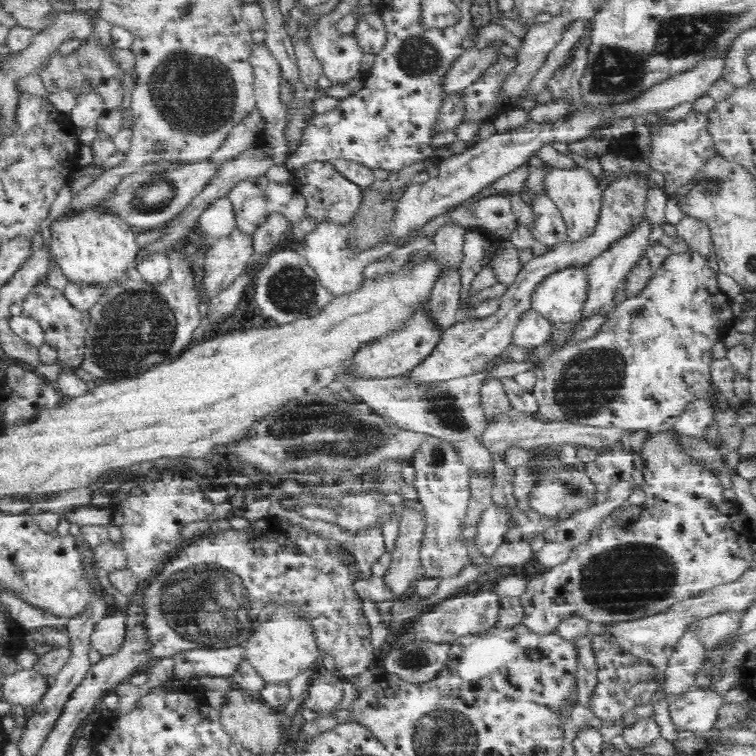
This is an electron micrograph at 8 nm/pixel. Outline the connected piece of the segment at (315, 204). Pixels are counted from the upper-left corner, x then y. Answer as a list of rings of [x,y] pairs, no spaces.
[[[330,161],[306,164],[304,168],[296,171],[295,179],[296,188],[307,201],[307,217],[311,217],[318,223],[333,223],[340,227],[351,224],[363,202],[363,189],[339,174],[330,165]]]

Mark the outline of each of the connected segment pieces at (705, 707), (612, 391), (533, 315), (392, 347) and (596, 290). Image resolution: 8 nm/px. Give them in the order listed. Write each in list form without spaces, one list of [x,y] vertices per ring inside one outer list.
[[[708,686],[692,687],[691,692],[670,700],[670,718],[676,732],[690,732],[696,737],[711,738],[718,710],[725,703],[724,698],[710,691]]]
[[[686,251],[682,254],[668,256],[664,264],[655,272],[650,279],[650,283],[636,296],[627,298],[622,304],[616,305],[614,312],[607,318],[606,322],[599,328],[594,336],[577,343],[572,342],[560,347],[552,356],[548,356],[536,370],[536,383],[532,390],[533,397],[537,402],[535,416],[545,423],[564,422],[584,426],[607,427],[636,430],[648,430],[649,433],[659,433],[672,431],[680,416],[687,411],[688,404],[695,400],[712,400],[714,392],[710,390],[712,348],[716,342],[726,338],[735,323],[736,316],[732,312],[731,299],[720,290],[718,284],[718,274],[707,265],[708,256],[700,255],[696,252]]]
[[[530,309],[518,321],[513,332],[512,344],[520,348],[534,348],[545,343],[551,335],[551,322]]]
[[[425,298],[424,301],[413,308],[399,329],[377,337],[358,347],[355,350],[356,354],[354,354],[354,368],[350,368],[350,371],[356,371],[362,377],[388,378],[406,375],[413,368],[422,364],[432,354],[436,346],[438,346],[444,331],[436,323],[435,317],[432,316],[429,298]]]
[[[645,218],[645,222],[641,223],[636,233],[623,237],[618,240],[618,242],[614,242],[614,244],[609,246],[606,252],[593,258],[589,264],[585,266],[588,281],[588,296],[584,308],[581,310],[584,316],[589,316],[593,313],[598,314],[598,312],[600,313],[600,310],[602,310],[602,306],[613,303],[613,298],[618,290],[618,284],[620,284],[621,280],[627,278],[632,267],[640,260],[642,252],[647,249],[651,233],[650,223],[648,223]]]

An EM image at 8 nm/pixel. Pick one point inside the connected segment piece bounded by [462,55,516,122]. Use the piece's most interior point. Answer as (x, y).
(481, 97)

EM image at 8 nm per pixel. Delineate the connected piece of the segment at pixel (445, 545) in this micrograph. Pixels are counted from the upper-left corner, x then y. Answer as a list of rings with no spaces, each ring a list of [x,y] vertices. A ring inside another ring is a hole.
[[[431,435],[420,443],[410,461],[414,466],[414,490],[423,505],[425,519],[425,533],[420,549],[424,574],[427,578],[453,577],[471,564],[466,545],[459,541],[463,518],[472,494],[470,470],[459,459],[452,443]]]

